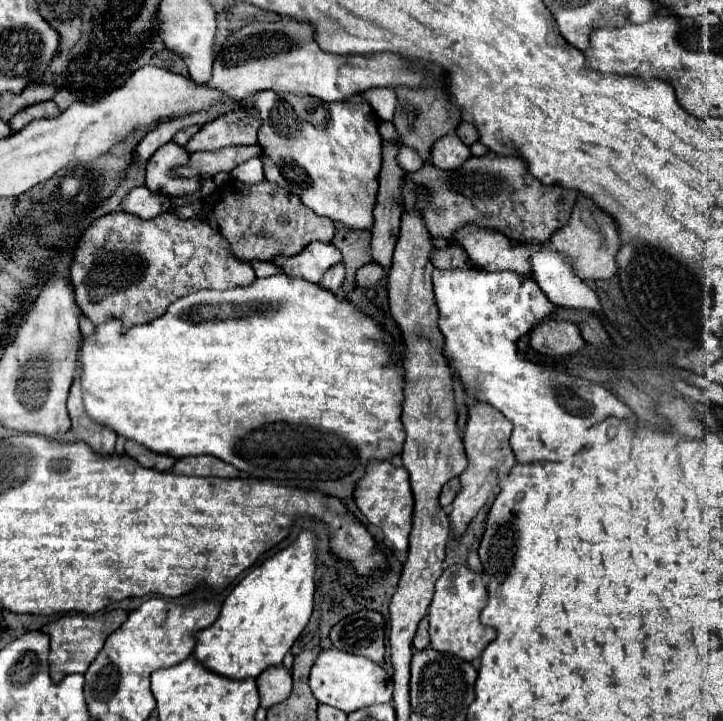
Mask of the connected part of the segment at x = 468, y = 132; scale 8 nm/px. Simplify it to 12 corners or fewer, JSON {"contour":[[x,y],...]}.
{"contour":[[464,123],[456,129],[468,147],[478,141],[478,131],[472,123]]}

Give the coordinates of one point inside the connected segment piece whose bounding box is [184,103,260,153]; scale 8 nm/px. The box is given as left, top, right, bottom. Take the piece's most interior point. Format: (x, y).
(240, 128)

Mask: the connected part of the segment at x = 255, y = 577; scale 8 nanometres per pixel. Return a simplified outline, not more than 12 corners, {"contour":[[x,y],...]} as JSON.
{"contour":[[302,529],[196,633],[206,669],[256,679],[312,615],[316,541]]}

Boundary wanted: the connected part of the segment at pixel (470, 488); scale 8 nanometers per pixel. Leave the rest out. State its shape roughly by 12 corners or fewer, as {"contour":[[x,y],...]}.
{"contour":[[472,405],[462,437],[468,469],[448,513],[454,539],[488,503],[512,423]]}

